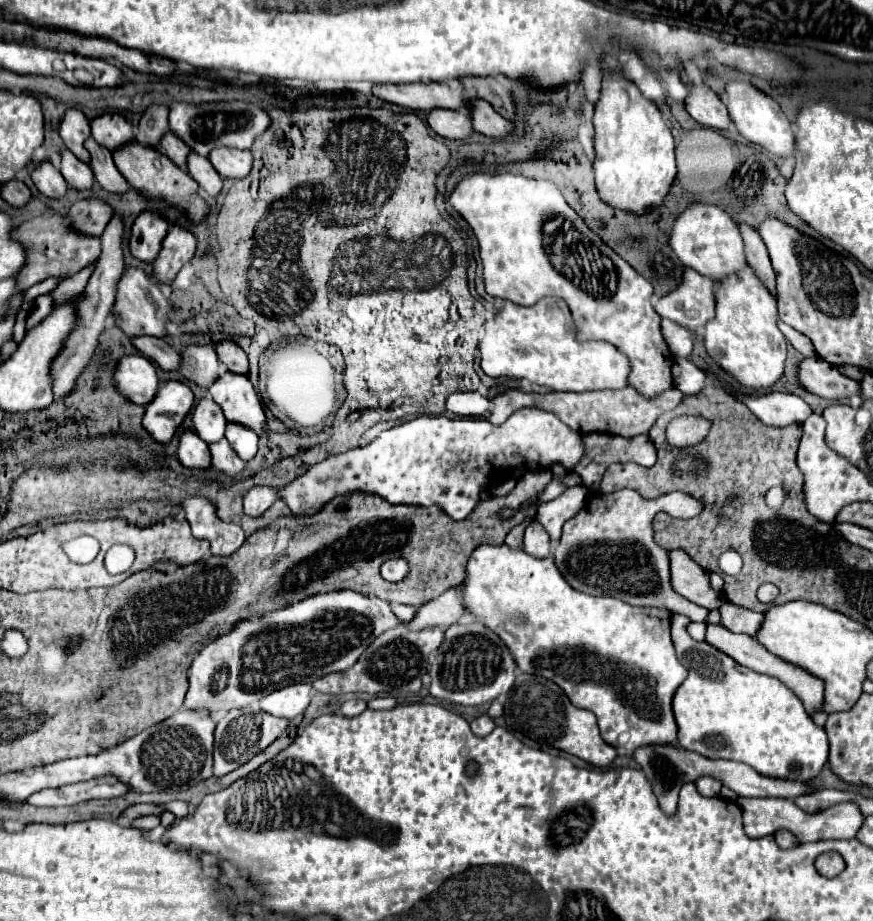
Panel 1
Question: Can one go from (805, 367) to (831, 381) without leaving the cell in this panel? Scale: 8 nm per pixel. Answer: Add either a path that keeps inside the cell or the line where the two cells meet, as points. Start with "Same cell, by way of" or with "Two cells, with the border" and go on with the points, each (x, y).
Same cell, by way of (815, 369)

